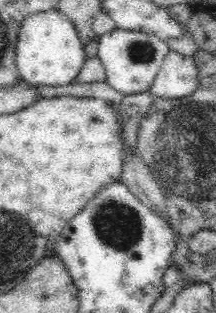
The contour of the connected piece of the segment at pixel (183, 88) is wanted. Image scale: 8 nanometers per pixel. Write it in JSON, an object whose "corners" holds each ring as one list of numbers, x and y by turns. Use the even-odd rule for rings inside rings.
{"corners":[[169,50,159,68,151,90,153,99,180,98,191,95,198,86,197,60]]}

